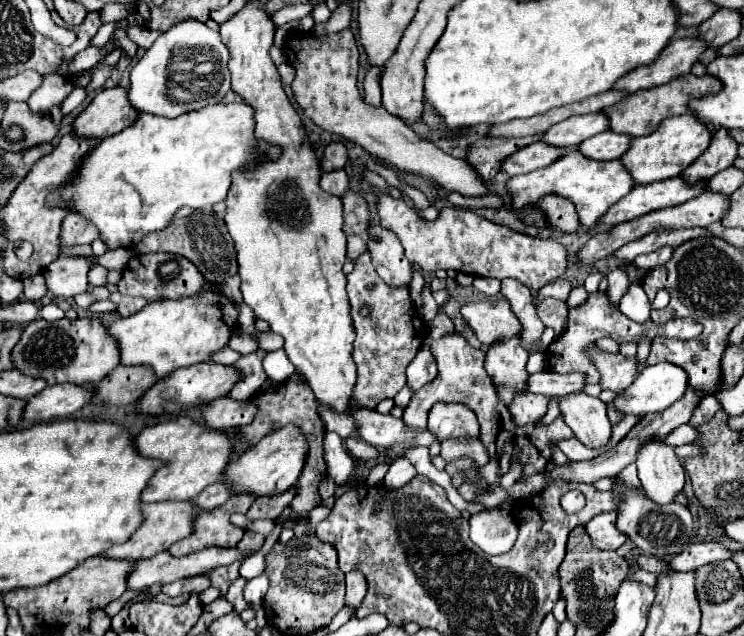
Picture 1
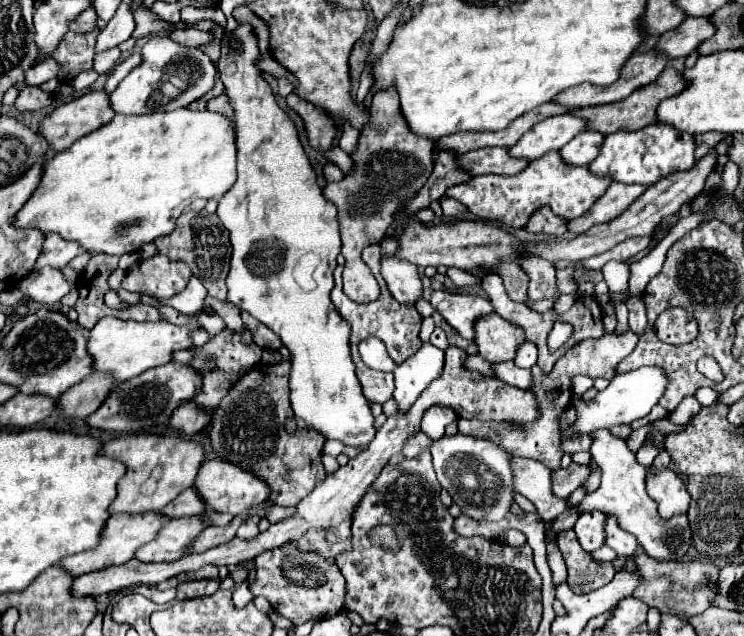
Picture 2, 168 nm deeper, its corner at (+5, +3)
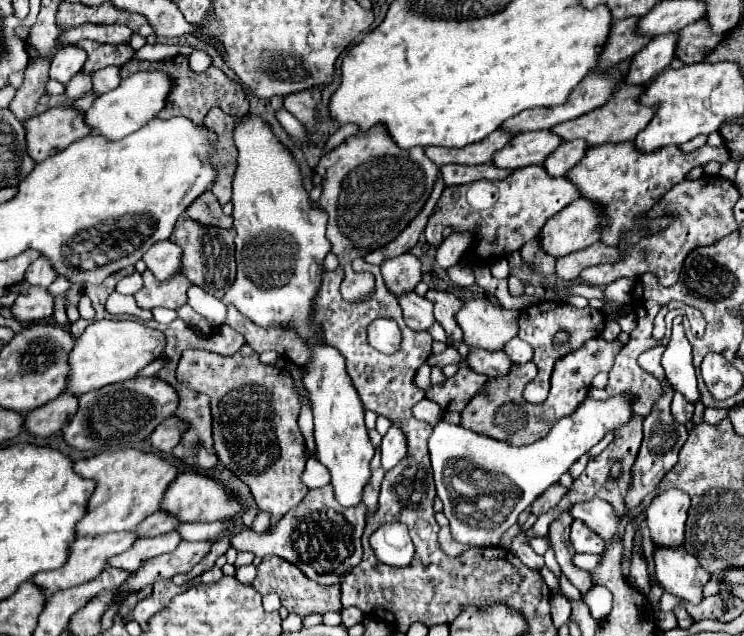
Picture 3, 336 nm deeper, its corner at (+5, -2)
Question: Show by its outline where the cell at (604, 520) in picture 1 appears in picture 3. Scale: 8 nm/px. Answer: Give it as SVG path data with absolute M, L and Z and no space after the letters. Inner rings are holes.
M575 520L571 526L571 544L575 552L587 552L587 554L601 554L605 548L605 542L587 528L581 520Z

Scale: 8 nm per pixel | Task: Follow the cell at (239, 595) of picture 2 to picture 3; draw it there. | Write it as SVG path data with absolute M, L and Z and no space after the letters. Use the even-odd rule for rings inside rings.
M253 564L237 568L237 580L239 580L241 584L245 584L245 586L251 586L251 584L253 584L253 580L255 580L255 574L257 574L257 568L255 568Z

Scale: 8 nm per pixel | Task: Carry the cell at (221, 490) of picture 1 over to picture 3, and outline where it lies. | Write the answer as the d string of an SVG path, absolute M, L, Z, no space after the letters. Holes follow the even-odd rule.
M163 510L147 516L143 520L143 524L139 524L137 528L137 534L139 538L147 538L147 536L159 536L159 534L165 534L165 532L171 532L179 526L181 522L175 520L175 516L167 516Z

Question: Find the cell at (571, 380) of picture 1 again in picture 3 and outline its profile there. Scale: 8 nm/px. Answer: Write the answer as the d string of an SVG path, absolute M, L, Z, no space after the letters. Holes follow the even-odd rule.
M471 348L469 356L467 356L467 364L479 372L485 374L489 378L499 378L499 376L507 376L507 372L511 372L511 360L509 356L501 350L501 352L489 352L483 348Z

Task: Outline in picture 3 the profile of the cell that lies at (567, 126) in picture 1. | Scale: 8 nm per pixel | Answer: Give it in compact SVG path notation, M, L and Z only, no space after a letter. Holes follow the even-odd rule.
M535 130L517 134L503 150L495 152L491 164L497 168L517 170L531 164L543 164L545 158L561 146L563 140L551 130Z

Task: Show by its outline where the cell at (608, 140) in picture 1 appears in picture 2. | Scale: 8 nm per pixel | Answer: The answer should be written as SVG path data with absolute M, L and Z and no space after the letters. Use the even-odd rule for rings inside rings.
M585 129L585 131L577 133L565 147L561 147L559 155L569 165L587 165L599 153L603 139L605 139L603 135Z

